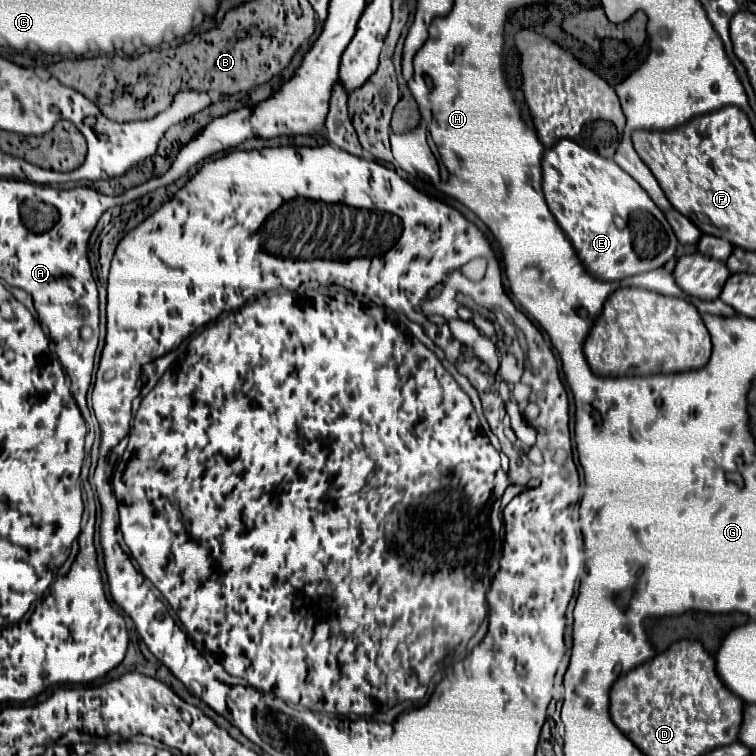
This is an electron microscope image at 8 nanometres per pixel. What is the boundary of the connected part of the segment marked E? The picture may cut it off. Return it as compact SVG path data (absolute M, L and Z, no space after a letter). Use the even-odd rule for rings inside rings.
M562 139L552 149L546 149L542 177L544 197L552 215L570 239L586 271L596 279L620 281L664 267L674 257L678 239L666 215L612 159L600 157L572 139ZM614 215L626 221L624 229L614 225Z

